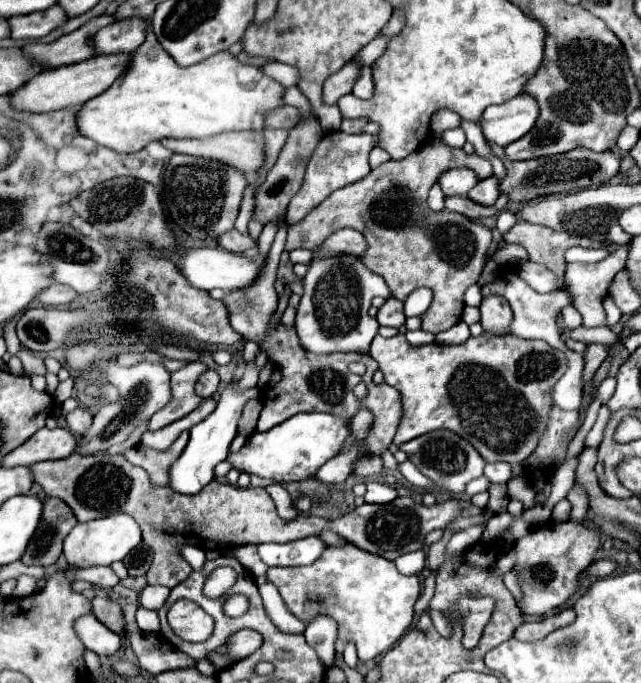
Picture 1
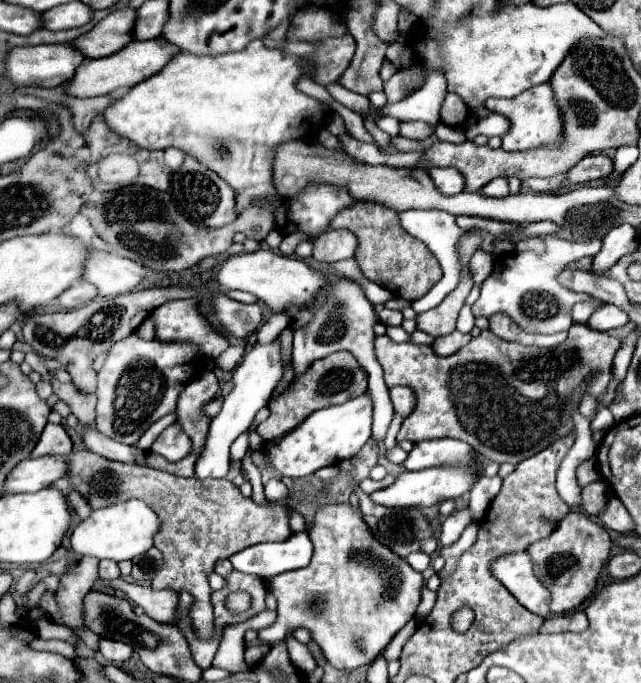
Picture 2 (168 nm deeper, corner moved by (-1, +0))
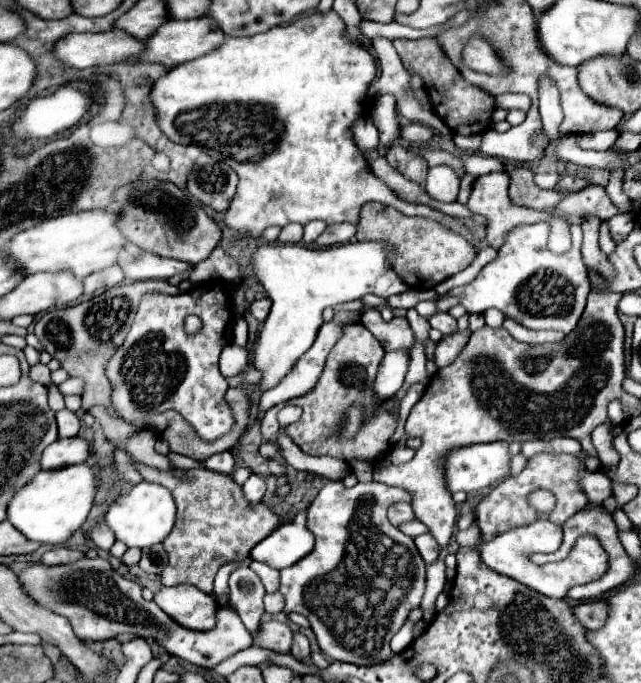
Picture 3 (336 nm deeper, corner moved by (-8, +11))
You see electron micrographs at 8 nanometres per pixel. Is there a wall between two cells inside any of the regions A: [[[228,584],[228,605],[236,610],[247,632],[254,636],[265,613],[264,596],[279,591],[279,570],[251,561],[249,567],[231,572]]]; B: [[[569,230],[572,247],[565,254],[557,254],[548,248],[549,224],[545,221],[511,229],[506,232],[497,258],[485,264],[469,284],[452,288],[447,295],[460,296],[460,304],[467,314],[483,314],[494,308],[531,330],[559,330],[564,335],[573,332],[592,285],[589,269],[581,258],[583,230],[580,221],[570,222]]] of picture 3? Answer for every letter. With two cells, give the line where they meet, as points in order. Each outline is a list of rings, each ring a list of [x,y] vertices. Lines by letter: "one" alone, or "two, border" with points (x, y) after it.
A: two, border (248, 567), (259, 578), (266, 593)
B: one

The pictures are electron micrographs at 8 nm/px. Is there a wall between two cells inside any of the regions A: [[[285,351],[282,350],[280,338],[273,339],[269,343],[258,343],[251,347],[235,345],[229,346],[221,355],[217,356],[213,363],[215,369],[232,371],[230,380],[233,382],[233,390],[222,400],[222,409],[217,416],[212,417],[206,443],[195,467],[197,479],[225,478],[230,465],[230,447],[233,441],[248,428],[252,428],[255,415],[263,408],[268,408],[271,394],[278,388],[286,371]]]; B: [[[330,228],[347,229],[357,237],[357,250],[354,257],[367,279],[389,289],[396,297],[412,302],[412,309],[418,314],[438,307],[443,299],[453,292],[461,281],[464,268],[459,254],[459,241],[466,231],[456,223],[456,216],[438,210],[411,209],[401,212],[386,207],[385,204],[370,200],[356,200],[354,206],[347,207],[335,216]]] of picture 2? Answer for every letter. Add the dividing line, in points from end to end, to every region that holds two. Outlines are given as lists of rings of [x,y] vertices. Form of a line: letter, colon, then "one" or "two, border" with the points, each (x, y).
A: two, border (247, 347), (242, 354), (241, 360), (232, 369), (232, 372)
B: two, border (398, 212), (399, 225), (426, 246), (442, 269), (441, 277), (433, 286), (411, 301)

